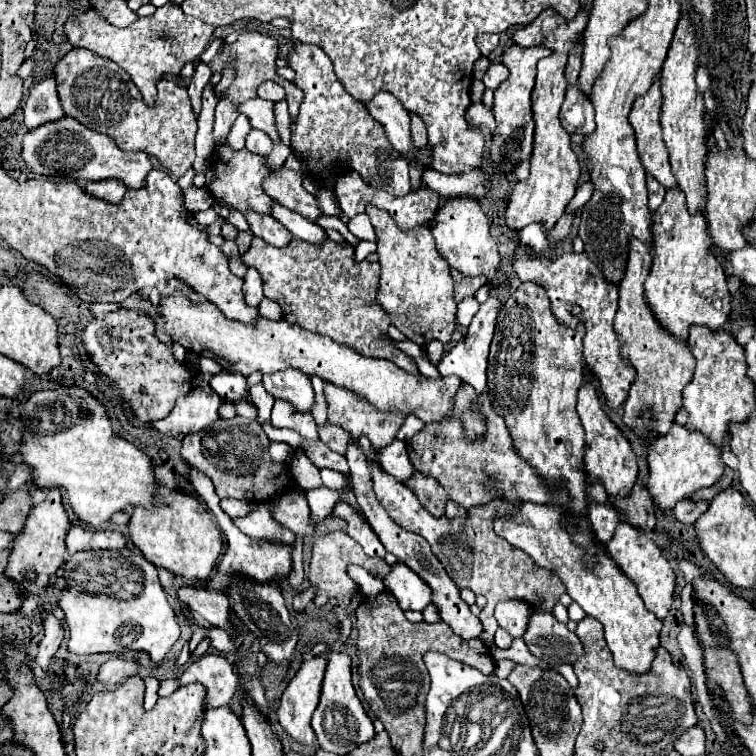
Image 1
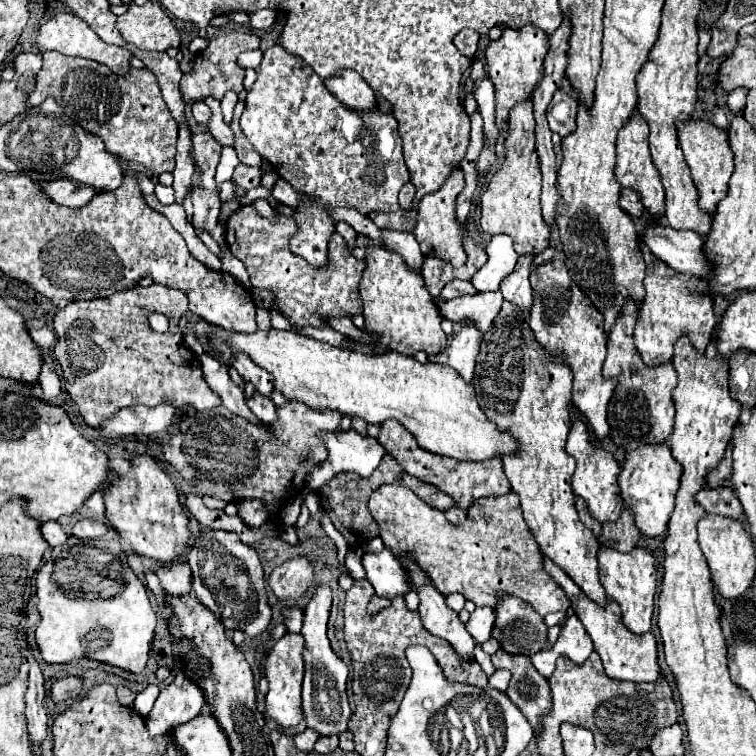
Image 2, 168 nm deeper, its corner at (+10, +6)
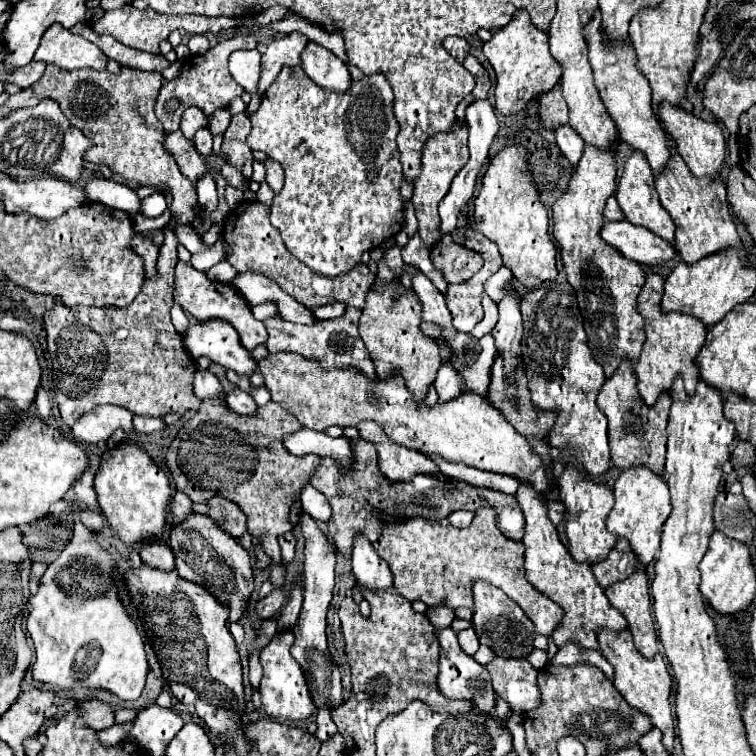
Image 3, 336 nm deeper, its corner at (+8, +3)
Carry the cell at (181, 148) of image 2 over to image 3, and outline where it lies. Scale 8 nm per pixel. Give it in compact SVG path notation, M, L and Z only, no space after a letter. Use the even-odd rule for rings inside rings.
M169 221L171 229L165 229L165 243L159 251L157 261L157 279L145 281L139 295L127 307L65 307L55 305L45 313L45 331L47 331L47 351L51 357L53 371L53 395L59 405L61 419L71 427L75 419L81 419L87 411L97 405L121 405L135 415L143 417L165 417L169 413L189 413L197 411L201 399L193 393L193 375L197 371L195 361L187 355L183 347L183 337L171 323L173 301L173 275L177 265L177 233L179 223Z

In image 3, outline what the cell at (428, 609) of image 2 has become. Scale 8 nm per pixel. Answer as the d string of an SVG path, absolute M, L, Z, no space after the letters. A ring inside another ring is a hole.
M445 627L443 631L435 631L435 637L439 639L441 645L441 659L439 659L439 677L437 685L439 691L449 697L449 699L469 699L475 703L475 709L481 713L491 713L495 699L493 699L493 685L491 677L485 671L483 665L479 665L473 657L463 655L463 649L459 647L457 633L451 627Z

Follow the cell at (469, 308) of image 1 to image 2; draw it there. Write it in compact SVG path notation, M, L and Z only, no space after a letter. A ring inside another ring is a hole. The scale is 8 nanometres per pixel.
M454 280L443 288L440 296L446 300L451 300L459 296L474 294L477 294L477 290L470 281Z

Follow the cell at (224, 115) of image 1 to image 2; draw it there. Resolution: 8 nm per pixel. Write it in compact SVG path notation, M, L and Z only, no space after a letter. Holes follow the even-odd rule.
M195 102L191 108L191 114L197 124L205 124L205 120L209 120L209 108L205 102Z

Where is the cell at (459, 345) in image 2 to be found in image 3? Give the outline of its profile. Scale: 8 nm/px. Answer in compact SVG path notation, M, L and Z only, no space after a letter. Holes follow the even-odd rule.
M449 359L447 363L441 365L441 369L437 373L437 379L435 379L435 389L437 389L439 401L449 401L465 389L463 387L463 375L455 367L453 359Z

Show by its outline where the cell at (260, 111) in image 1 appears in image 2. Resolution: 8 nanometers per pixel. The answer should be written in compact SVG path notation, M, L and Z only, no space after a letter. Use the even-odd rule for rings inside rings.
M227 92L221 100L221 110L223 110L223 120L229 124L229 120L233 118L233 108L237 104L237 94L235 92Z

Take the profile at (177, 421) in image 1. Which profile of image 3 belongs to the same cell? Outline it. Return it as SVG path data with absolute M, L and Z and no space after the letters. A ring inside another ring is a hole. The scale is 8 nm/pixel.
M99 405L71 427L73 437L85 443L105 443L119 429L133 431L133 413L119 405Z

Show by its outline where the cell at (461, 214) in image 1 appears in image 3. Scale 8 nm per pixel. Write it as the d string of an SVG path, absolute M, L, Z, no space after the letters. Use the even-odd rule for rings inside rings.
M463 121L453 133L437 133L433 135L425 147L423 147L423 171L415 181L415 193L411 203L415 205L417 211L417 221L419 221L419 237L421 241L433 249L441 243L443 233L439 231L439 213L437 205L439 201L447 195L453 177L463 169L463 165L469 159L469 147L467 147L467 121Z

